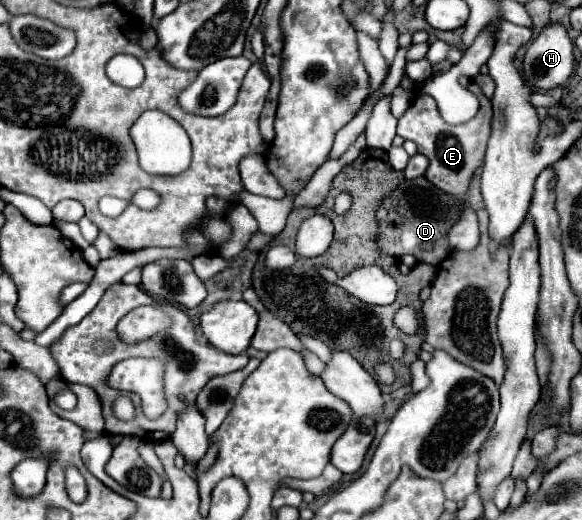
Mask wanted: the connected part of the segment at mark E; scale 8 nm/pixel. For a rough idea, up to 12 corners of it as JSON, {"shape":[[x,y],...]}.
{"shape":[[417,94],[397,134],[429,158],[425,178],[451,196],[465,194],[481,166],[493,118],[481,102],[467,124],[447,124],[435,100]]}

